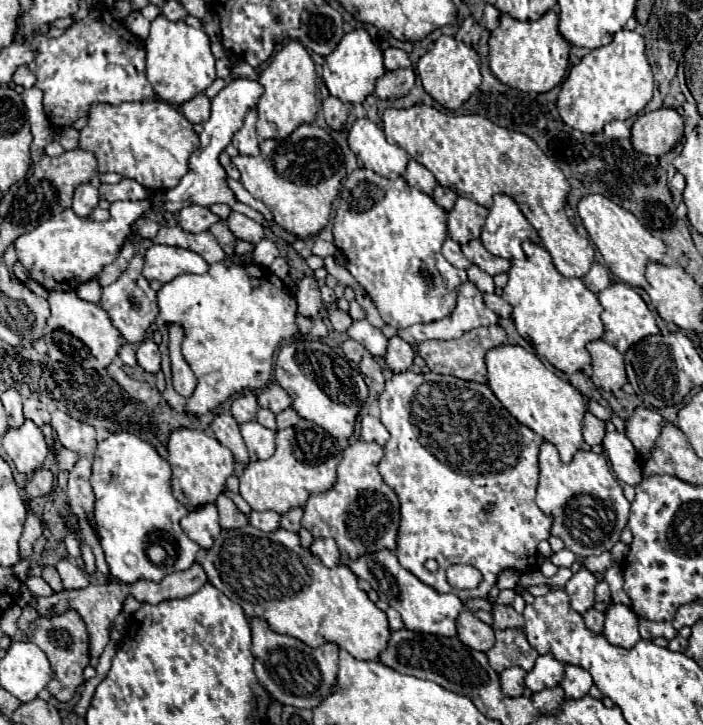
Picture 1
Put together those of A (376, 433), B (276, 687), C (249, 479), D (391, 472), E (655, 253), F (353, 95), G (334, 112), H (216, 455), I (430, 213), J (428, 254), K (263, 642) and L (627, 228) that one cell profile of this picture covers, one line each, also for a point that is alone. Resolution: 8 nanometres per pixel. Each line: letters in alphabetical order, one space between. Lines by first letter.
A
B K
C
D
E L
F
G
H
I J

